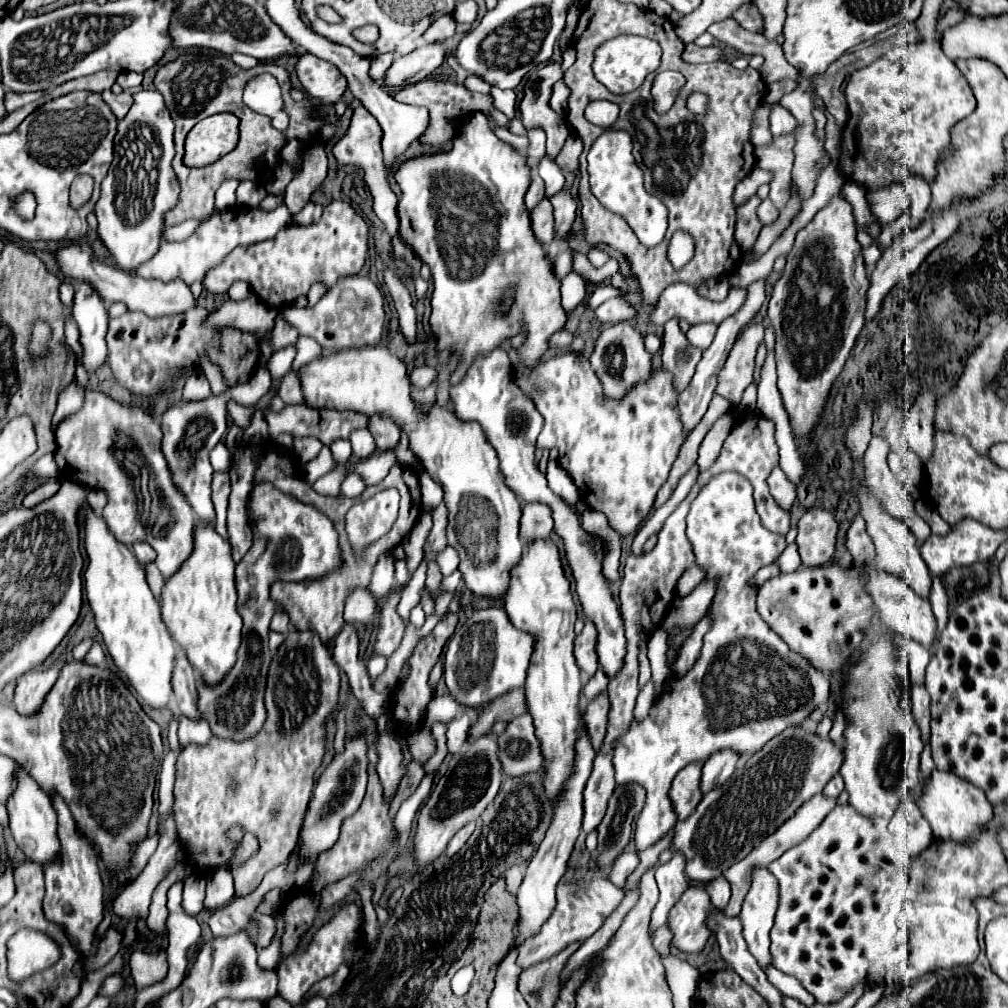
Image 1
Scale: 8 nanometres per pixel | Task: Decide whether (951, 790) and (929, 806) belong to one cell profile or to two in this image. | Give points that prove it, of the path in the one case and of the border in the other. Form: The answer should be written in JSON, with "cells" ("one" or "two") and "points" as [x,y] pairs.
{"cells":"one","points":[[939,794]]}

